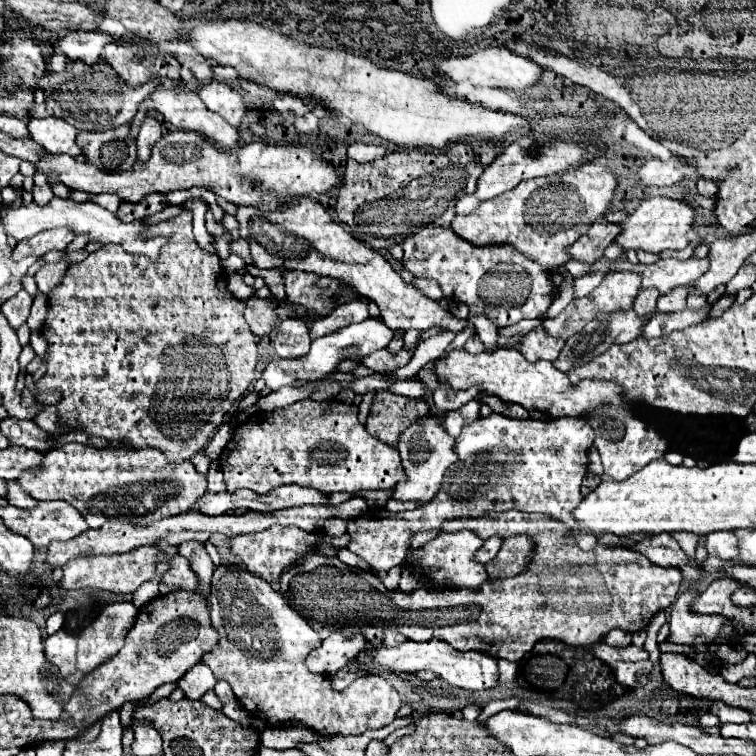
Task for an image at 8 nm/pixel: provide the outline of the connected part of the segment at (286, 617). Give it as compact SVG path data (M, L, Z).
M218 566L214 570L212 588L210 588L210 616L212 626L218 630L218 650L210 650L202 656L202 662L210 666L216 680L226 680L234 692L234 696L242 702L242 706L252 712L252 716L260 718L268 726L286 724L286 722L304 722L304 726L312 728L320 736L358 736L366 730L376 730L388 726L396 712L402 706L398 692L380 676L362 676L350 684L350 690L336 692L330 686L330 676L314 674L306 668L306 656L320 648L320 634L304 620L300 614L288 606L284 596L272 588L266 580L254 574L236 574L236 566Z

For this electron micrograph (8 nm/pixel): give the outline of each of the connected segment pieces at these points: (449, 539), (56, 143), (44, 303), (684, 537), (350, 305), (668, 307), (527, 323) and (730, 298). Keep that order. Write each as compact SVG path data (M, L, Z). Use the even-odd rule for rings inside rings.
M460 530L452 534L438 534L432 542L428 542L420 550L410 550L408 560L420 560L422 574L428 578L430 584L452 584L456 588L480 588L482 582L488 580L488 574L482 564L474 560L474 552L482 546L482 540L470 532L470 530Z
M32 118L28 122L30 138L52 154L78 156L82 150L76 144L78 130L62 118Z
M38 294L34 298L34 304L32 304L32 312L30 312L30 318L28 318L28 326L30 330L36 330L44 324L46 320L46 314L48 314L48 300L44 294Z
M674 532L672 538L678 540L678 544L682 546L682 550L684 550L690 558L694 558L696 542L698 542L698 536L696 536L696 534L690 534L690 532Z
M356 298L350 302L340 304L330 316L314 320L310 326L310 338L320 338L326 334L332 334L344 326L350 326L354 322L362 322L368 318L368 302L366 298Z
M676 286L674 290L658 298L658 312L680 312L686 308L686 288Z
M524 320L524 322L518 322L518 324L510 326L510 328L502 328L502 334L504 334L504 336L522 334L522 338L524 338L524 336L526 336L532 328L536 328L538 324L542 324L542 320Z
M724 294L717 302L712 305L710 318L721 316L735 301L736 294Z

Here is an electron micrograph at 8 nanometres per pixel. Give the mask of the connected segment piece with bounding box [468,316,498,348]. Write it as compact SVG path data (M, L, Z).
M470 316L468 320L474 324L474 328L476 328L480 340L484 342L484 346L494 348L496 346L496 334L498 334L498 328L494 326L494 322L490 322L488 318L482 318L482 316Z

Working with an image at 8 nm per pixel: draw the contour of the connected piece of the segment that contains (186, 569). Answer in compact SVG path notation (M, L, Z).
M176 556L172 560L172 568L162 576L162 584L196 592L196 588L198 588L198 576L192 572L192 568L190 568L190 564L188 564L186 558Z

